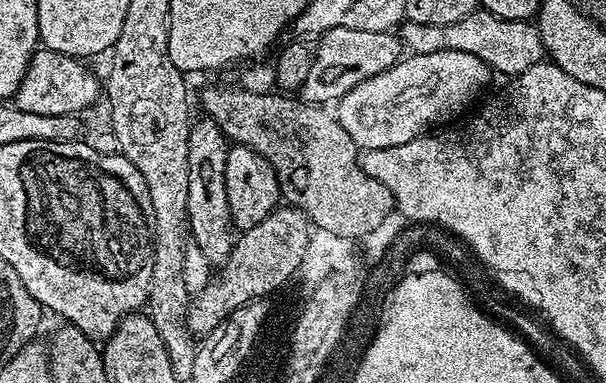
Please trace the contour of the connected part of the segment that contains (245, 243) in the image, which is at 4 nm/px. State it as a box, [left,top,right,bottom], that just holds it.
[186,206,310,338]

